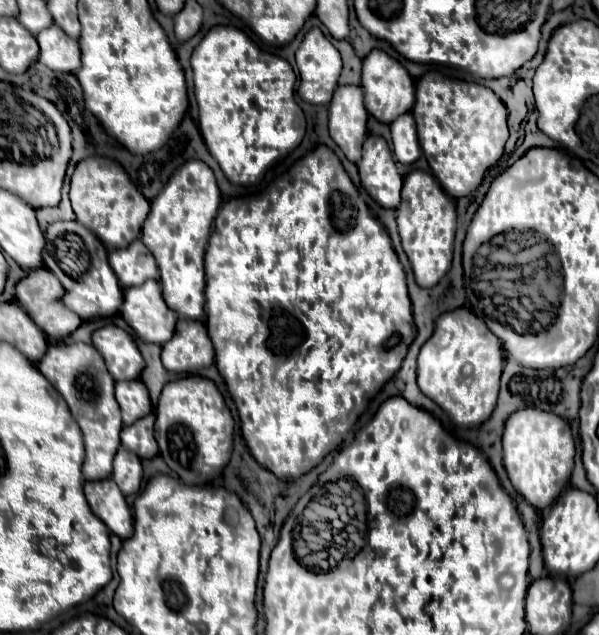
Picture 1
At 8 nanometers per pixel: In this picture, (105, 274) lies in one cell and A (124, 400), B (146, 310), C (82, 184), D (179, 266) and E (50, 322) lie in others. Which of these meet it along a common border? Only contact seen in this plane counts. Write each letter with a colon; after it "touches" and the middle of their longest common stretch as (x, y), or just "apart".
A: apart
B: touches (122, 300)
C: touches (93, 233)
D: apart
E: touches (63, 293)

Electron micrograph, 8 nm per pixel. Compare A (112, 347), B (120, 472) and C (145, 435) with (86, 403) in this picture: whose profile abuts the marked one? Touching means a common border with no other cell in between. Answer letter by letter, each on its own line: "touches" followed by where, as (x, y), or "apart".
A: touches (104, 362)
B: touches (112, 461)
C: touches (119, 436)

